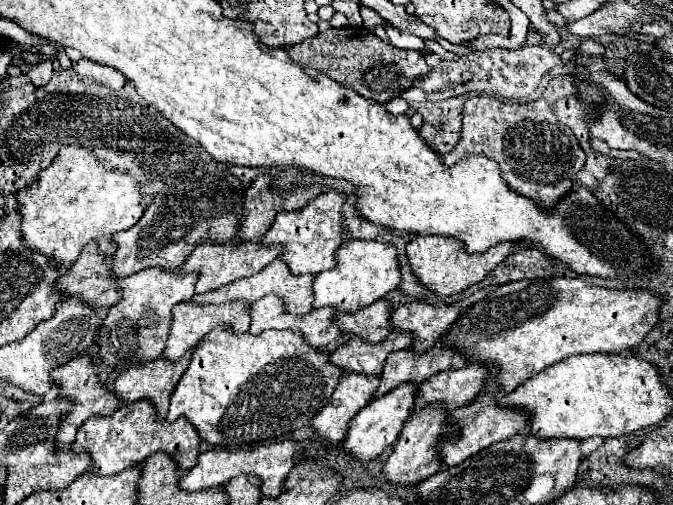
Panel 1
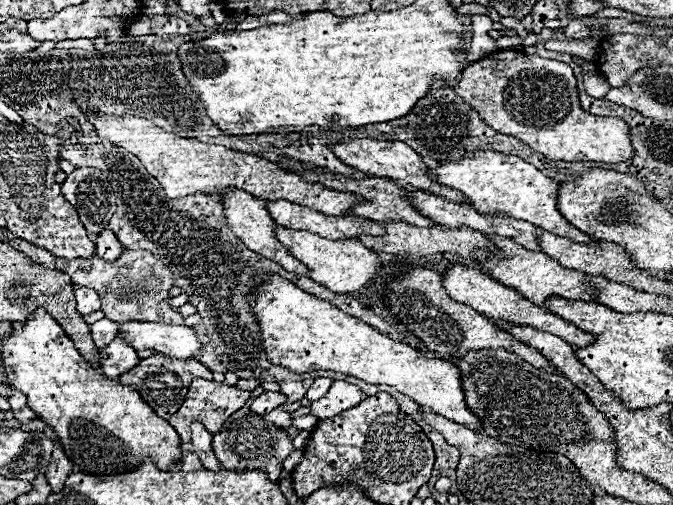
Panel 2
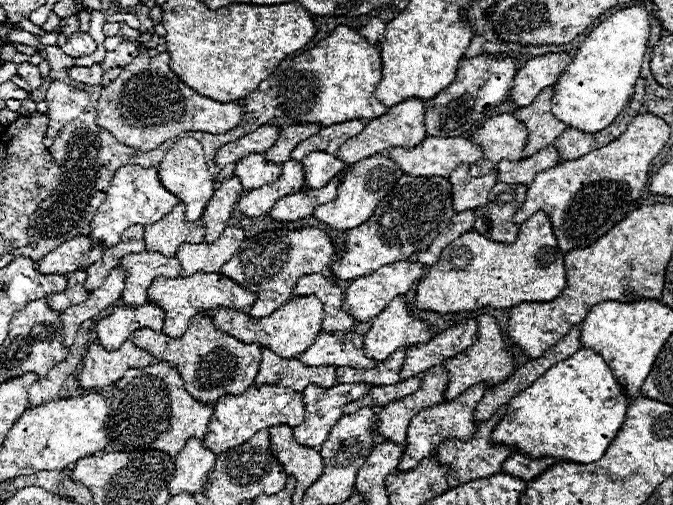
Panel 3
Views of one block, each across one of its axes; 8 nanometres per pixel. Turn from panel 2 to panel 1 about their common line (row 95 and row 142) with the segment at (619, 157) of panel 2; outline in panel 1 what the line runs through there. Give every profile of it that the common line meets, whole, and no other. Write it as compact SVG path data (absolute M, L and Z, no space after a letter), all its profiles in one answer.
M554 76L544 94L528 104L504 104L494 96L474 96L466 100L462 108L462 138L456 144L456 150L442 156L442 162L452 166L468 154L484 154L500 164L502 178L512 190L550 208L572 188L574 176L586 160L574 132L552 114L552 104L574 92L572 76Z

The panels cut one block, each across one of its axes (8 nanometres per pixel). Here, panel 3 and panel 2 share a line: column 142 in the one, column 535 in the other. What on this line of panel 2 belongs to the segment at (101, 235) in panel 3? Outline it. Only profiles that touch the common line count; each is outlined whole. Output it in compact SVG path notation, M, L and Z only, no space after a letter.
M476 150L456 162L440 162L440 166L428 168L428 170L432 170L432 178L436 178L436 182L450 186L454 190L460 190L472 202L472 206L480 212L492 214L496 210L498 214L504 214L516 220L526 220L534 226L540 226L552 234L570 238L580 244L592 244L594 240L588 234L574 228L570 222L566 222L562 214L558 212L556 208L558 182L544 176L538 168L534 168L532 164L524 162L518 156L490 152L490 150L486 152Z

